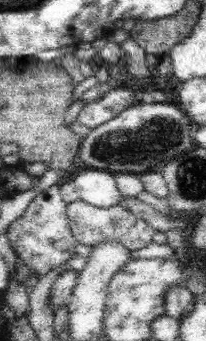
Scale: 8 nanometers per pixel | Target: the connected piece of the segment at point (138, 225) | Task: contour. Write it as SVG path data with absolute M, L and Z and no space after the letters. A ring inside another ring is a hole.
M77 199L65 206L69 219L69 228L76 242L85 246L115 242L123 245L128 251L139 250L152 242L153 234L157 232L144 220L138 219L123 203L117 203L107 208L97 208L84 200Z

